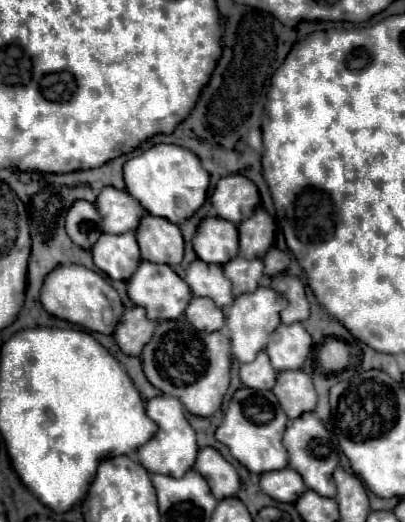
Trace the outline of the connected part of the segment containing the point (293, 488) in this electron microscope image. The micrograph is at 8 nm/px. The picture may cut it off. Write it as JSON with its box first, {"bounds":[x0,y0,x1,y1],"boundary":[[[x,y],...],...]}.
{"bounds":[261,468,307,504],"boundary":[[[283,468],[261,474],[261,490],[277,502],[293,504],[307,488],[293,468]]]}

